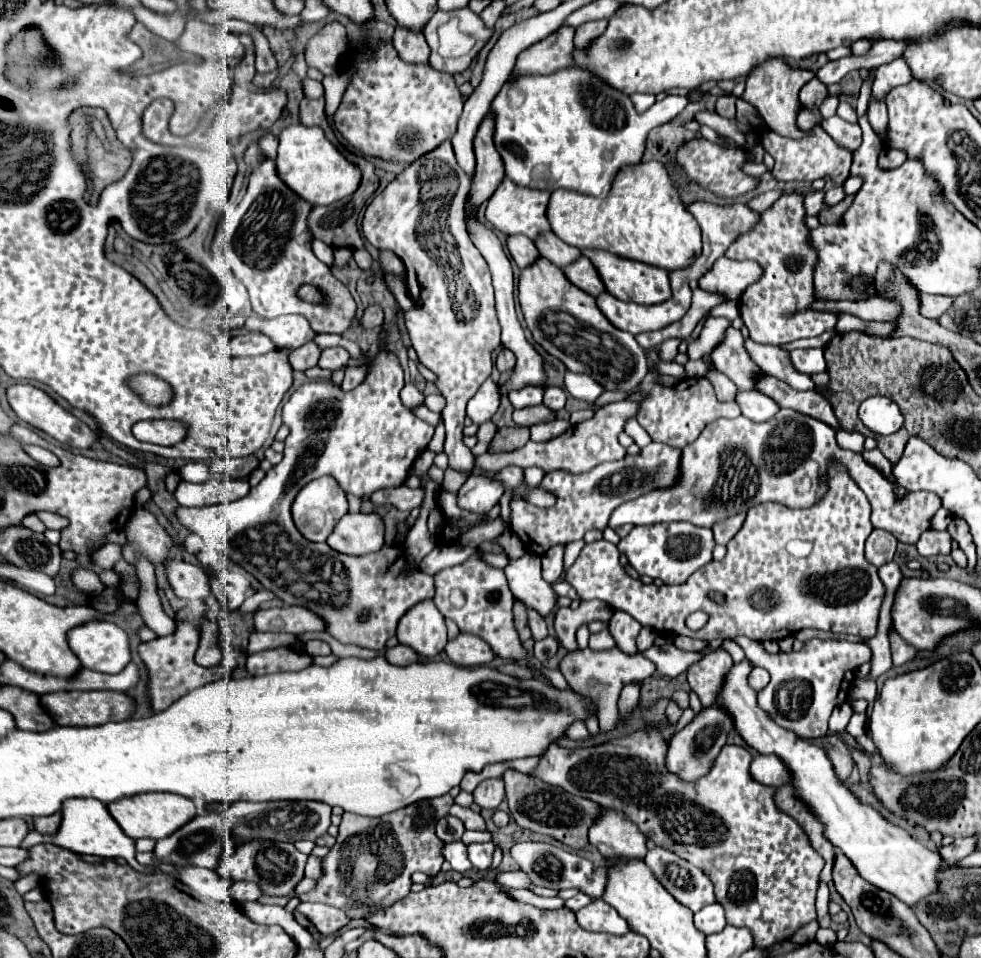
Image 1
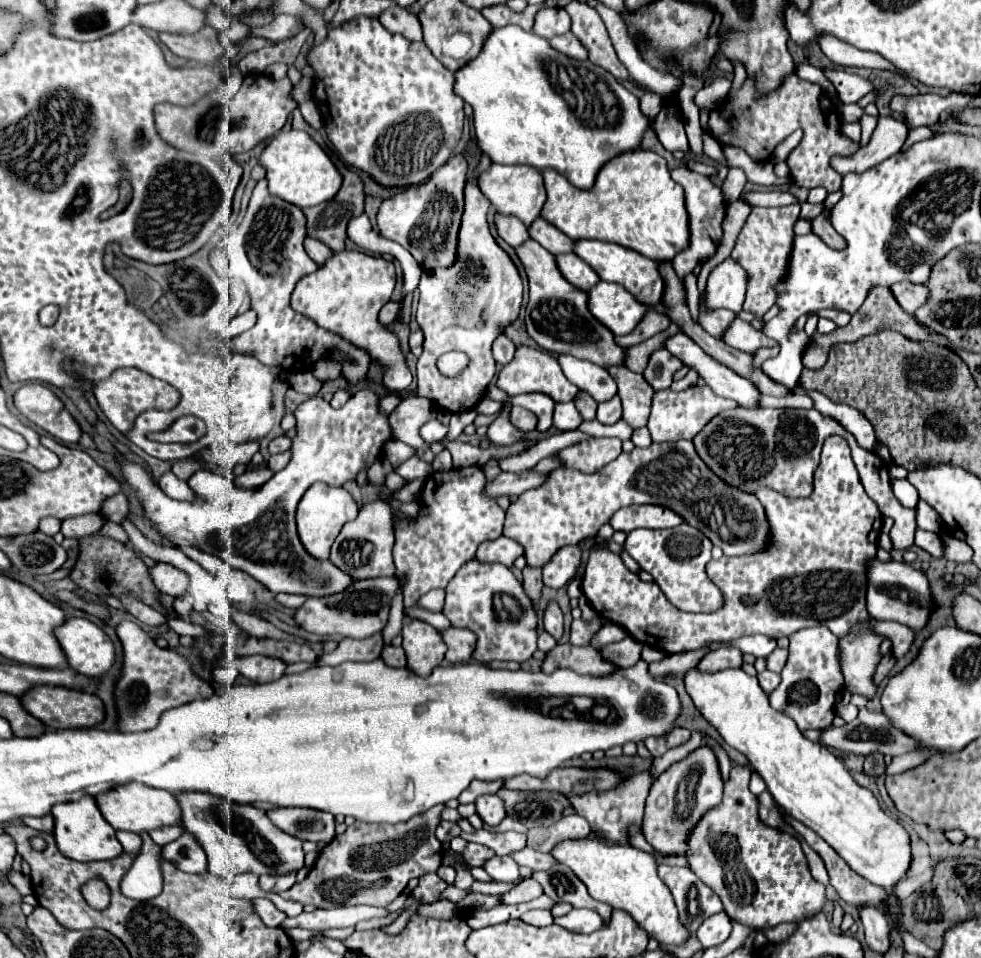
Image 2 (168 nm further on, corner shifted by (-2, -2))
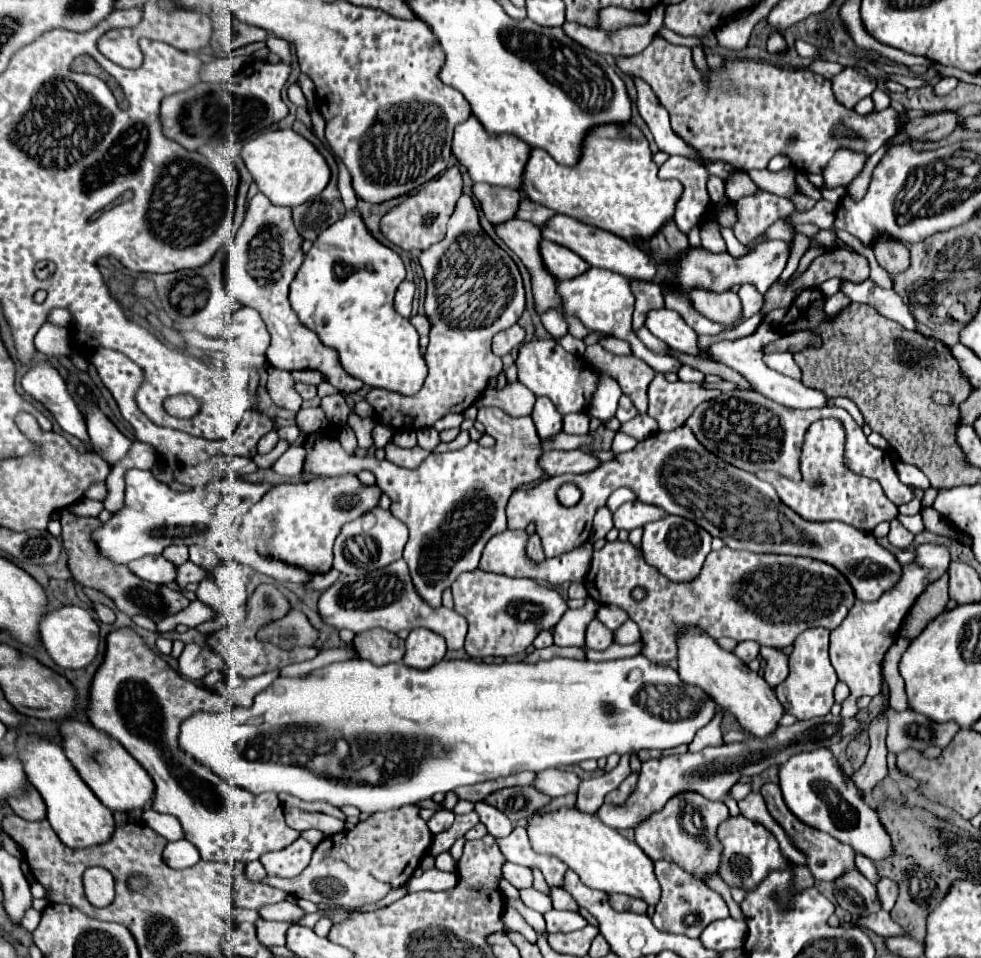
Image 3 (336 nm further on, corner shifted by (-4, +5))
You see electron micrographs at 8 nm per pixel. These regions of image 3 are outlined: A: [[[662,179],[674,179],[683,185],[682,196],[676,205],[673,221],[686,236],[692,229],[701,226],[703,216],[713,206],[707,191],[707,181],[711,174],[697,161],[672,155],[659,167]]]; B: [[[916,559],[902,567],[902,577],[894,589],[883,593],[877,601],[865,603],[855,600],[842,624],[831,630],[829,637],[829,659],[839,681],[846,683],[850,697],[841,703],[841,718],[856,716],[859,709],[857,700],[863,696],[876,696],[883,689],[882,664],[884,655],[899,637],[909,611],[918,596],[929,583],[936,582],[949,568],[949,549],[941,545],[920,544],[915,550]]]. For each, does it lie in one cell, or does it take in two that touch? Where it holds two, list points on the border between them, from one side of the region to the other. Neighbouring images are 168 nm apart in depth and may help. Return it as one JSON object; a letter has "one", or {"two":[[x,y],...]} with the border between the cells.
{"A":"one","B":"one"}

